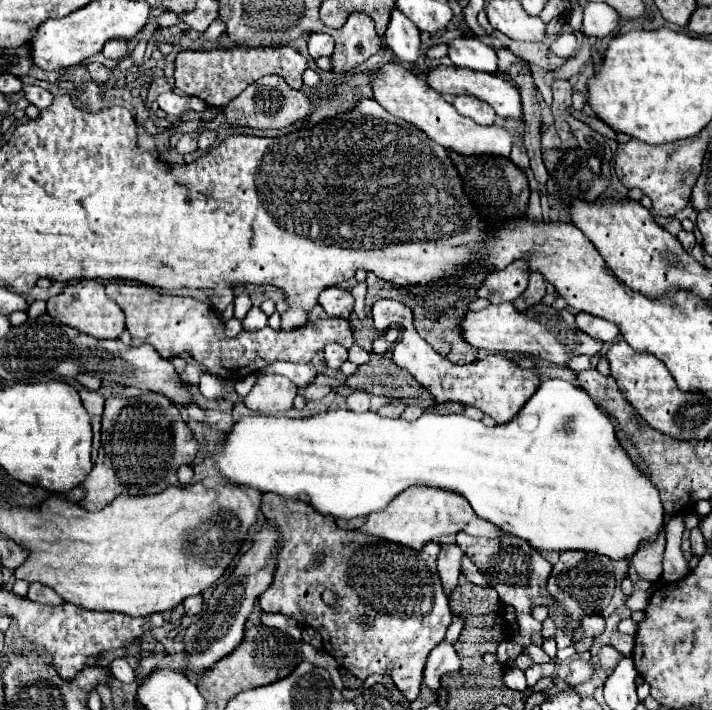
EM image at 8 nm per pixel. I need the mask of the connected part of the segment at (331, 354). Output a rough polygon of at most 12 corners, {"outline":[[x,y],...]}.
{"outline":[[326,344],[324,362],[338,370],[348,352],[340,344]]}

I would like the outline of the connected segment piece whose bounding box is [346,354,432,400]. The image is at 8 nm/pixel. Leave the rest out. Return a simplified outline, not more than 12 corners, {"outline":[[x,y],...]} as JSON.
{"outline":[[372,354],[346,384],[386,398],[432,400],[390,356]]}

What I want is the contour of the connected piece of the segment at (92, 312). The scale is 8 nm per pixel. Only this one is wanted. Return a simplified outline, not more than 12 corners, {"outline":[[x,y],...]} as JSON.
{"outline":[[98,280],[68,284],[48,314],[94,338],[118,338],[124,312]]}

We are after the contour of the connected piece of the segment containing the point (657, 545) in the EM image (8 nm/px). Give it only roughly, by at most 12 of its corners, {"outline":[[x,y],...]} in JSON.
{"outline":[[664,530],[632,556],[640,578],[648,582],[662,574]]}

